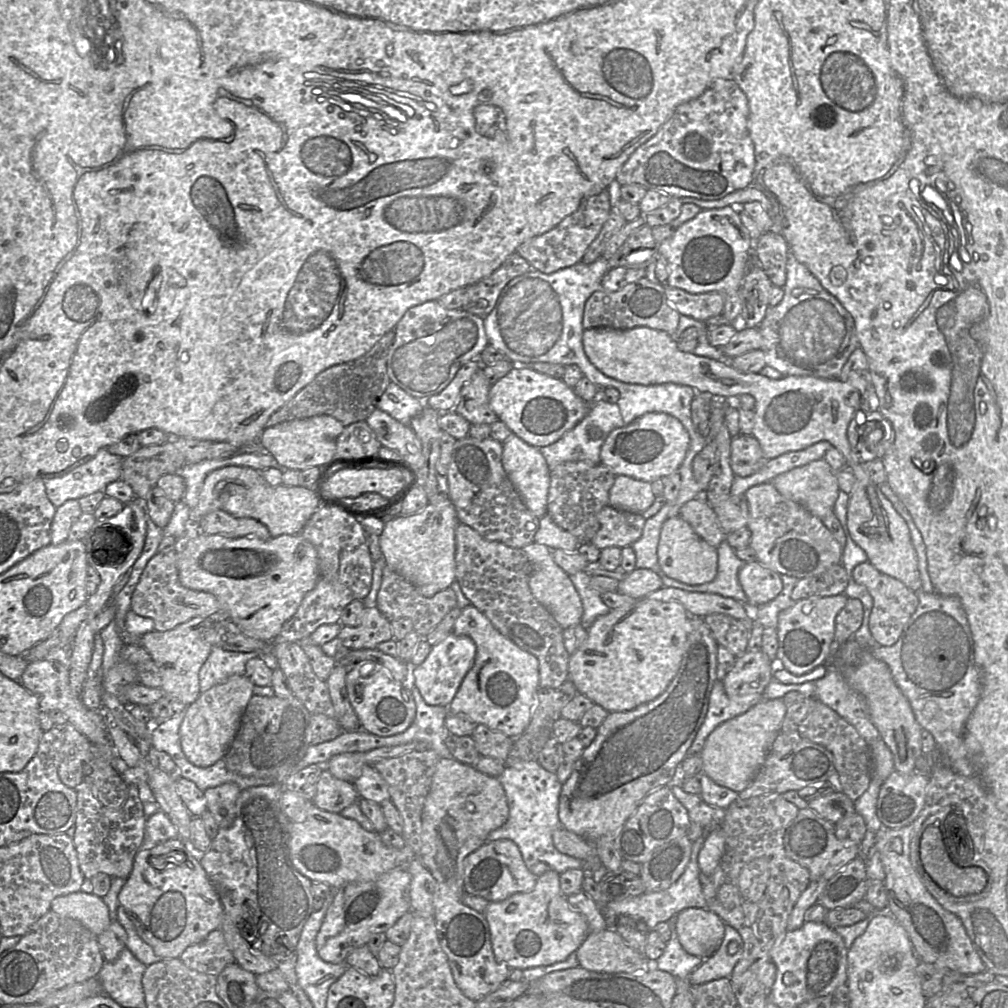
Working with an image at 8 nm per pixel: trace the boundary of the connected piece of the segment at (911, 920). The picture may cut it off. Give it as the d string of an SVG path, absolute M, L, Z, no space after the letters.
M913 823L898 829L882 826L875 837L885 870L887 912L906 930L920 961L949 968L962 975L986 970L961 919L946 910L927 890L910 860Z

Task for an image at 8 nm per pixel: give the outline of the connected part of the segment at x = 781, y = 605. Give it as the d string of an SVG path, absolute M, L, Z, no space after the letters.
M788 575L780 576L783 583L783 589L780 594L766 604L750 608L755 623L761 624L764 628L777 628L779 614L793 604L791 593L799 579Z

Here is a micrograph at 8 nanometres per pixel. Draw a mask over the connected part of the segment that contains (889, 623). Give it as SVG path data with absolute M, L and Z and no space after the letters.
M870 562L858 564L852 570L852 578L865 586L873 598L873 608L869 617L869 630L881 646L891 646L899 639L904 626L919 603L916 593L900 580L876 569Z

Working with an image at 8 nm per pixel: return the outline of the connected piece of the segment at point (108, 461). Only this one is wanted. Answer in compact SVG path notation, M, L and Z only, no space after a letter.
M107 447L101 448L96 455L85 463L77 466L61 477L43 479L47 497L57 508L70 499L80 499L97 491L104 491L105 487L121 478L123 458L110 453Z

